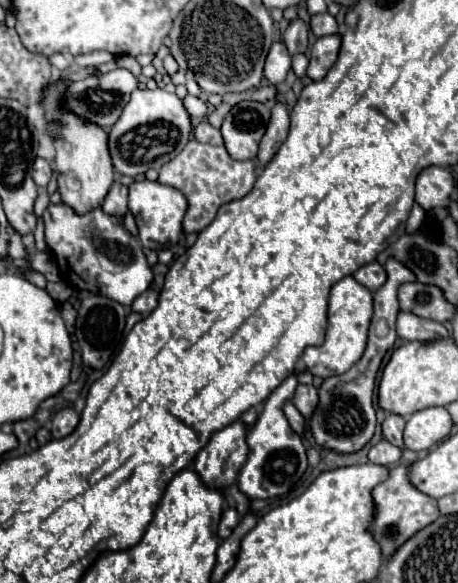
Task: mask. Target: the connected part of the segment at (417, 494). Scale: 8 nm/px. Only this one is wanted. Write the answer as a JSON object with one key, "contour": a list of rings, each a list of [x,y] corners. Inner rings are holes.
{"contour":[[[403,463],[391,469],[391,475],[387,481],[379,483],[373,489],[373,499],[375,499],[375,519],[373,519],[373,533],[379,545],[383,547],[383,557],[389,559],[389,555],[395,553],[397,545],[403,545],[413,533],[423,529],[425,525],[433,523],[439,517],[439,505],[437,499],[421,493],[411,481],[409,481],[409,471],[411,463]]]}

